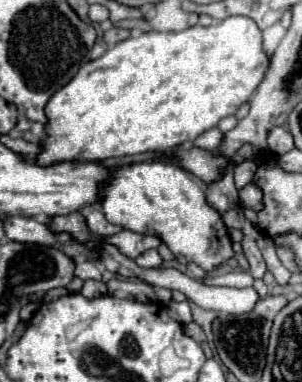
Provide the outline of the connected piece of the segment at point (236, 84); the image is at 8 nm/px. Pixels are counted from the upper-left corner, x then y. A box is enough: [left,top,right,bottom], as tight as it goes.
[35,17,269,165]

